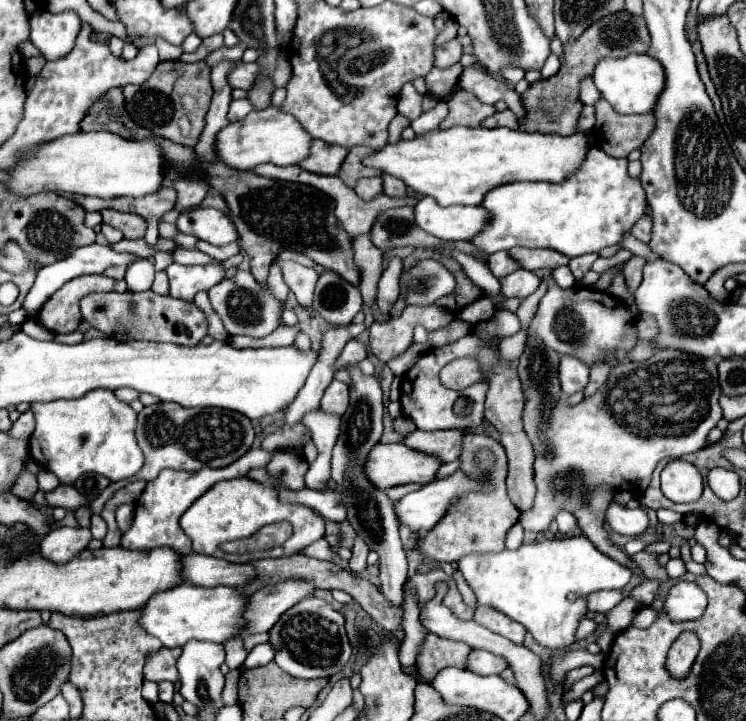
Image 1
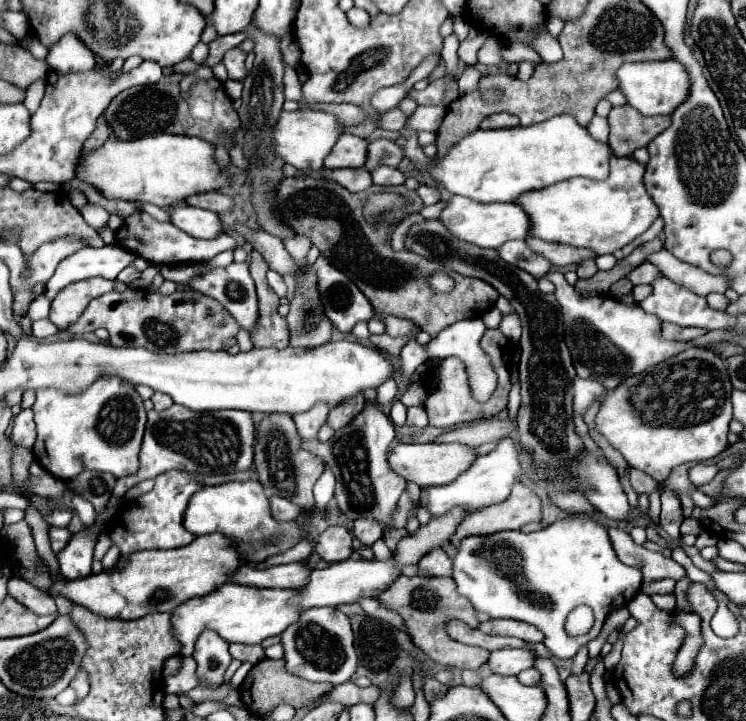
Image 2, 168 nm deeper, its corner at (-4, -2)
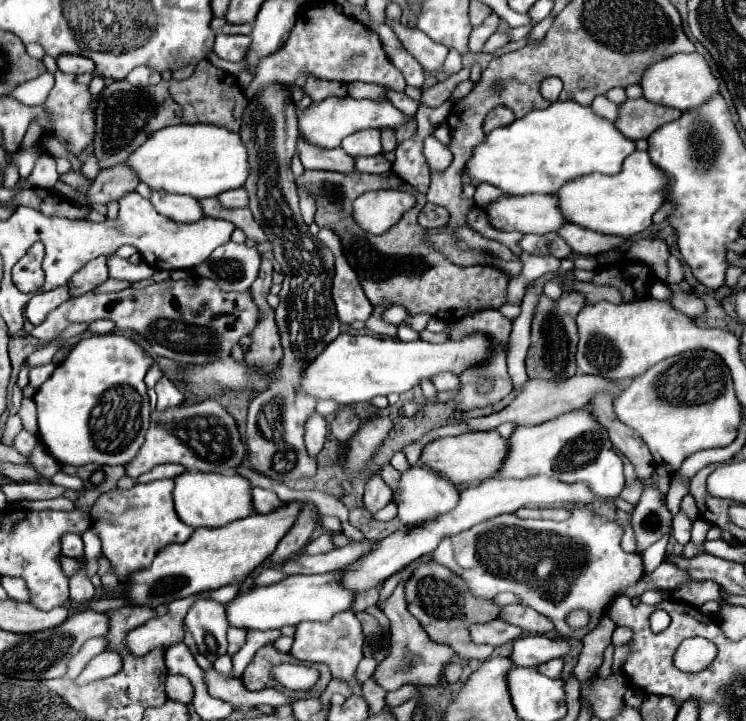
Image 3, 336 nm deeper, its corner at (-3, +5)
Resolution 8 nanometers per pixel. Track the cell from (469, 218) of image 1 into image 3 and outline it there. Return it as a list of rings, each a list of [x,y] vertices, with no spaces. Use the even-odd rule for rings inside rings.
[[[502,196],[484,208],[490,226],[500,232],[512,232],[504,228],[540,228],[518,232],[554,232],[564,224],[554,196]]]

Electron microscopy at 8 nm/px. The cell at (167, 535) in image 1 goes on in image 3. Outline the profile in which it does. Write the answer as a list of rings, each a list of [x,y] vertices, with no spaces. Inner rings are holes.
[[[154,480],[148,484],[136,484],[130,490],[112,490],[102,494],[92,510],[92,528],[102,540],[102,552],[116,570],[116,576],[126,582],[132,572],[152,564],[156,552],[172,542],[186,542],[194,528],[184,524],[172,502],[174,480]]]

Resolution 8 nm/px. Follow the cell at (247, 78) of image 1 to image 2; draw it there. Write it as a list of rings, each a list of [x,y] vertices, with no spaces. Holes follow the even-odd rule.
[[[239,47],[229,49],[229,51],[223,55],[221,63],[225,65],[225,69],[227,69],[227,73],[229,73],[229,79],[241,81],[241,79],[245,77],[245,57],[247,57],[247,53],[245,53],[243,49],[239,49]]]

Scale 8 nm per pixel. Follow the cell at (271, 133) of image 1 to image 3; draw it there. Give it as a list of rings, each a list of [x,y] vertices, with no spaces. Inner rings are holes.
[[[350,96],[344,98],[324,98],[322,102],[312,102],[308,108],[298,110],[298,134],[308,144],[318,148],[338,148],[340,142],[368,126],[374,128],[398,128],[410,122],[410,116],[400,112],[390,102],[372,102],[372,100],[356,100]]]

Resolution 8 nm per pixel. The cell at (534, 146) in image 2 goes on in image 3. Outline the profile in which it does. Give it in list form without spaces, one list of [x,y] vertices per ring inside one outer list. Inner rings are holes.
[[[554,102],[544,110],[532,110],[528,116],[514,120],[508,126],[496,128],[486,134],[486,138],[474,146],[464,174],[472,184],[492,184],[500,188],[504,194],[554,194],[558,188],[576,176],[584,176],[590,172],[600,174],[616,174],[622,168],[622,160],[634,152],[634,142],[624,138],[612,122],[596,116],[588,106],[580,106],[578,102]]]

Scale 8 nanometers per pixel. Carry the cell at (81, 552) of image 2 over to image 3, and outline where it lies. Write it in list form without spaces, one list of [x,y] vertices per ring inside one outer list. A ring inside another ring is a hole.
[[[78,558],[80,570],[70,578],[70,602],[74,606],[84,606],[94,596],[94,586],[86,576],[86,560]]]

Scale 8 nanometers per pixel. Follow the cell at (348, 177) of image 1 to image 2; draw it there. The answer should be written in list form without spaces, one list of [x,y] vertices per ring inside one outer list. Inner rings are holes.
[[[379,139],[369,143],[369,155],[367,155],[367,163],[365,169],[375,169],[377,165],[389,165],[389,167],[397,167],[399,161],[403,159],[403,151],[399,145],[395,145],[389,139]]]

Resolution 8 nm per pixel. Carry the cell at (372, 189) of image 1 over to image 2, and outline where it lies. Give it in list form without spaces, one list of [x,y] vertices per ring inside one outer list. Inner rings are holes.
[[[323,167],[321,169],[321,175],[325,179],[331,179],[331,181],[343,185],[351,193],[365,191],[367,187],[373,185],[371,175],[369,175],[367,169],[347,169],[347,167],[345,169],[327,169],[327,167]]]

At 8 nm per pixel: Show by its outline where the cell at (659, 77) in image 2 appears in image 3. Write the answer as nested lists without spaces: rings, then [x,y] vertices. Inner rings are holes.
[[[698,52],[674,54],[670,58],[664,58],[660,62],[646,66],[646,70],[642,72],[640,86],[646,100],[652,100],[654,104],[678,108],[678,110],[696,108],[702,102],[706,102],[714,92],[718,92],[718,80],[716,76],[712,76],[710,66]]]

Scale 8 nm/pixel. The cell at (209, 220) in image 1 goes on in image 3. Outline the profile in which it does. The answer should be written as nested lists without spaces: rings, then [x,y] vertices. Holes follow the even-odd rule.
[[[152,192],[152,198],[150,198],[158,214],[178,222],[194,222],[204,216],[202,206],[198,200],[194,200],[194,196],[176,196],[176,194],[160,196],[160,194],[164,192]]]

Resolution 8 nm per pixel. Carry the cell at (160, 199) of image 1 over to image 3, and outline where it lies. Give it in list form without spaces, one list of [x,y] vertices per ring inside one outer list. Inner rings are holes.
[[[236,188],[236,190],[226,190],[222,194],[218,194],[220,204],[224,204],[226,208],[246,208],[248,206],[248,194],[244,188]]]

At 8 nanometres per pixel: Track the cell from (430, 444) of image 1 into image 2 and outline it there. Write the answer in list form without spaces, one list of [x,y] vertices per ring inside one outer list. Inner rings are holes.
[[[483,419],[475,421],[475,425],[465,425],[451,429],[437,437],[437,443],[463,443],[469,447],[479,447],[489,441],[501,441],[515,431],[513,419]]]

